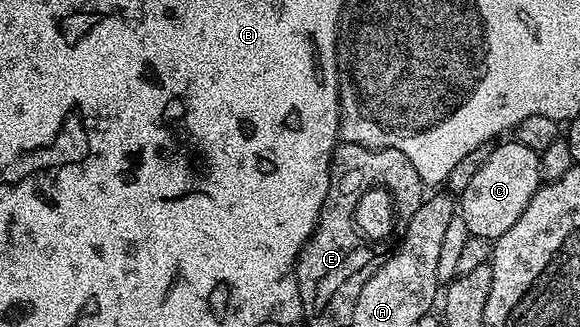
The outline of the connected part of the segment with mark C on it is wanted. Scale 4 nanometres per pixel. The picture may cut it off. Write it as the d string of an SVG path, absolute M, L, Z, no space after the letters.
M513 141L501 143L491 150L488 161L476 169L476 177L468 181L468 189L464 189L460 196L464 225L468 225L471 235L489 241L499 239L512 229L512 225L516 225L516 221L520 221L520 213L528 209L528 201L532 201L543 182L542 171L538 167L539 152Z

